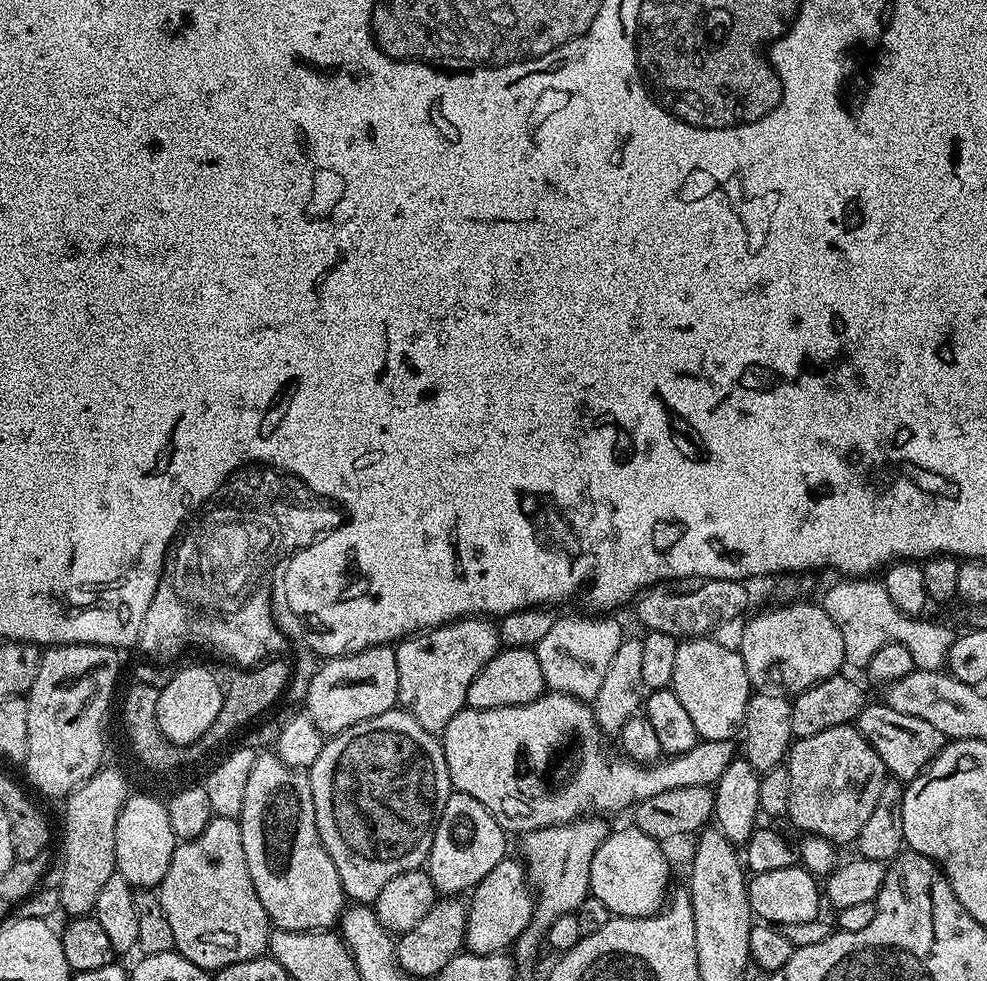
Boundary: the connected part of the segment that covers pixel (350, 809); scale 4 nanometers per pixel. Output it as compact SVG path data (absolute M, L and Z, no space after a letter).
M394 707L386 714L335 733L307 774L314 794L316 829L334 862L334 870L338 870L342 890L349 901L360 906L371 905L390 878L425 867L434 842L436 821L454 789L443 743L433 733L422 730L410 713Z

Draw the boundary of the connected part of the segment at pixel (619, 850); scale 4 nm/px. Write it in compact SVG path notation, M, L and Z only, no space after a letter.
M634 826L609 831L608 837L594 850L594 858L590 862L590 892L607 906L613 917L657 915L665 907L668 892L668 860L664 857L661 841L650 838L650 834L642 834Z

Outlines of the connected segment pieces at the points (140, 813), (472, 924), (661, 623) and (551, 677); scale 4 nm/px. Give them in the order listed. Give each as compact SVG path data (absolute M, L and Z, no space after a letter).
M129 795L118 814L118 826L114 830L114 854L116 871L136 890L156 890L170 870L170 858L178 841L170 826L168 805L163 799L155 800L152 796Z
M505 858L502 862L498 862L498 866L494 866L494 870L490 870L490 874L486 874L486 878L482 878L482 882L476 885L471 896L472 904L470 900L467 905L468 921L464 935L467 951L474 954L494 954L511 949L518 937L528 929L528 924L532 921L532 909L534 907L534 892L528 883L523 863L519 859L512 860L512 858Z
M705 580L694 590L672 592L668 586L653 586L637 597L634 607L647 631L670 634L677 640L709 635L720 624L737 618L748 604L748 586L739 580Z
M568 616L555 619L549 633L534 646L545 685L554 692L591 702L595 700L606 669L624 639L621 626L608 618Z

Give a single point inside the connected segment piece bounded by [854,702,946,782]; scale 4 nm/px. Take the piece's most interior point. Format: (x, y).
(906, 744)

